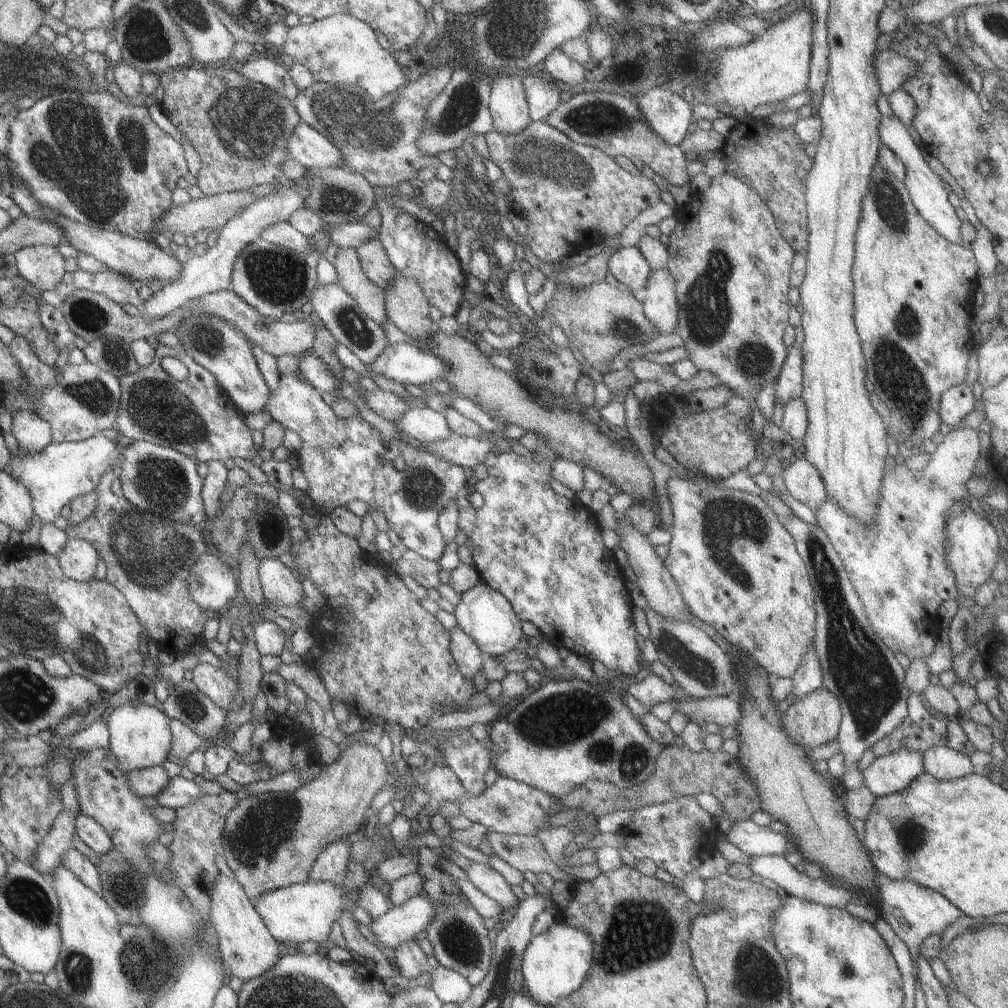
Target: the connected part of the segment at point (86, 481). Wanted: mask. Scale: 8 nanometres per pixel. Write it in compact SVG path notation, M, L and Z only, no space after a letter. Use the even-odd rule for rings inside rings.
M95 434L77 442L49 443L33 454L23 454L17 449L10 453L9 462L2 469L27 488L33 516L41 526L45 526L60 516L59 510L69 500L93 490L101 476L117 464L122 454L117 446L116 441L108 440L102 434Z

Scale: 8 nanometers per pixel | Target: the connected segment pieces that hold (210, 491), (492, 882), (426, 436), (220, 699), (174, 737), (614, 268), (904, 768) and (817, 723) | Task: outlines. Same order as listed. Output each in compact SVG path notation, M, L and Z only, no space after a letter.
M208 460L207 473L202 478L201 500L203 501L203 510L205 510L206 520L204 527L213 520L220 511L219 496L223 492L225 486L225 478L227 477L227 469L223 465L222 460Z
M469 860L462 870L465 881L470 882L481 894L495 900L501 906L501 910L510 910L511 914L517 910L520 900L495 869L481 862Z
M410 406L394 424L403 436L415 438L420 442L443 440L452 433L443 415L428 407Z
M199 663L191 668L191 682L195 688L207 696L217 708L231 710L235 692L237 692L237 671L231 666L230 670L223 672L208 663Z
M169 719L169 730L171 732L171 744L166 760L180 767L183 766L183 761L191 752L195 752L195 750L203 752L213 746L213 744L205 742L203 738L199 738L193 730L189 730L185 724L181 724L178 720Z
M635 246L619 247L607 258L607 272L629 291L644 286L650 275L649 264Z
M899 748L874 758L862 771L862 784L873 796L901 792L917 774L923 772L921 754L908 748Z
M819 686L805 694L803 698L793 702L781 717L781 730L789 738L791 744L797 744L805 750L821 746L836 738L840 725L840 704L837 697L823 686Z

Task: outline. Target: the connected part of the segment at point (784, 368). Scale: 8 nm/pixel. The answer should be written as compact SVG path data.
M791 346L787 350L786 357L778 372L775 382L775 392L773 392L774 402L777 404L787 404L791 398L797 398L801 394L801 364L803 356L801 349Z

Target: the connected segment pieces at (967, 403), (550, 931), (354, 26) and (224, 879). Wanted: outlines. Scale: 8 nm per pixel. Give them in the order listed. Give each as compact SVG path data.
M957 385L945 390L939 396L937 416L939 416L941 424L950 427L958 426L960 420L973 410L975 398L971 389L972 386Z
M553 923L545 932L533 935L521 956L523 983L520 991L529 995L541 1006L552 1006L564 1000L576 988L581 986L589 972L591 939L585 930L571 928L566 924Z
M335 13L313 19L308 24L299 22L288 27L285 42L277 55L287 63L302 64L314 81L361 88L371 100L377 100L383 94L408 84L393 56L387 49L379 46L376 32L368 24L349 14Z
M217 873L211 886L209 914L206 919L215 930L226 977L237 976L245 982L261 976L263 972L271 970L271 966L277 965L279 956L276 940L270 935L266 925L255 912L252 901L245 896L242 886L239 886L234 878Z

